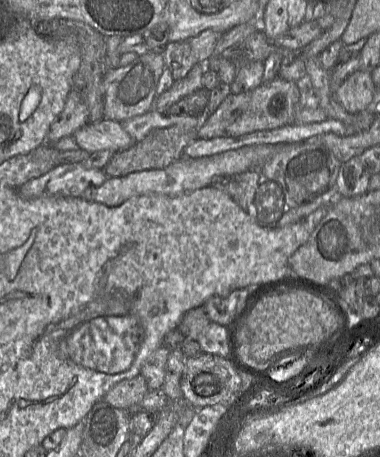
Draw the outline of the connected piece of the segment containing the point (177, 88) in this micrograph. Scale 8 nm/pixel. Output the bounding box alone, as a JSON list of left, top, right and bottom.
[152,62,205,113]

